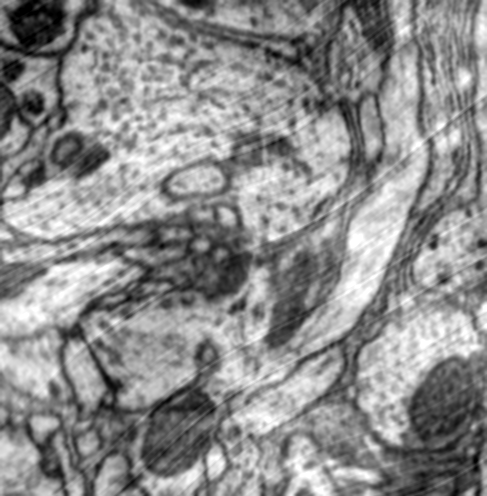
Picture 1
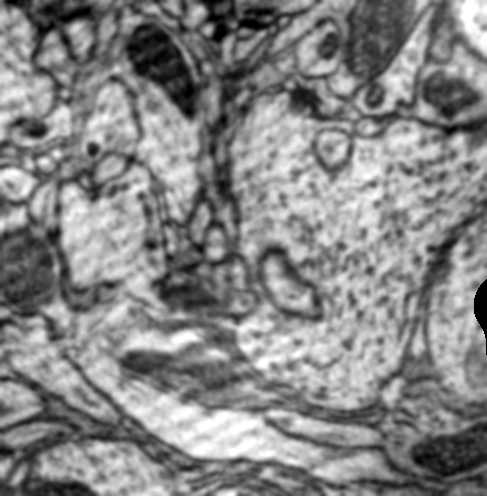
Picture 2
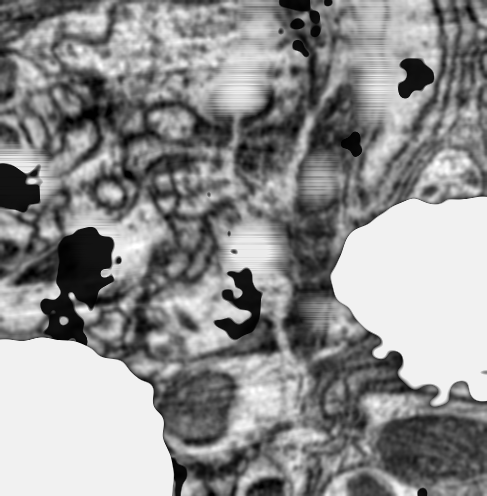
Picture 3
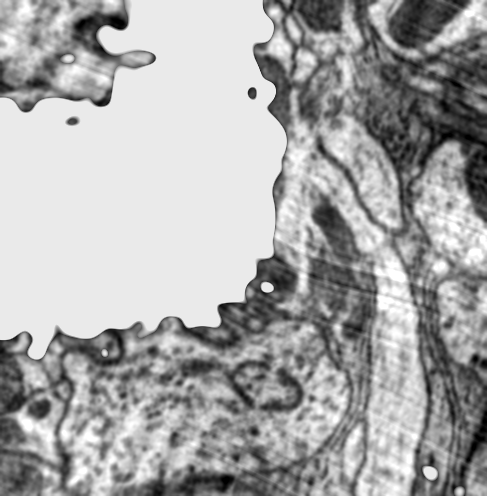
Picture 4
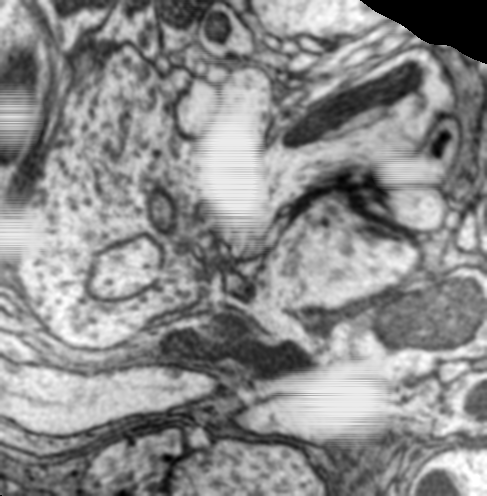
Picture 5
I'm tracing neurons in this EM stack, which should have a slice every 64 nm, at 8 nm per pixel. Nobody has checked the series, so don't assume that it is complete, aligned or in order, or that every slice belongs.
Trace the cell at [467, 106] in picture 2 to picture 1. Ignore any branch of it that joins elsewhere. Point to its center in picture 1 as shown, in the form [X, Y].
[38, 13]

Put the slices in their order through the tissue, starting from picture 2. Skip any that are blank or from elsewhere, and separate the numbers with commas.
2, 1, 4, 5, 3

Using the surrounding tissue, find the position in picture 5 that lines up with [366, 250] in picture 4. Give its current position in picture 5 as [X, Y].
[248, 379]

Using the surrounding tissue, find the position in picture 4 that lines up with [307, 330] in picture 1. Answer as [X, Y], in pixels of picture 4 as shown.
[358, 233]

